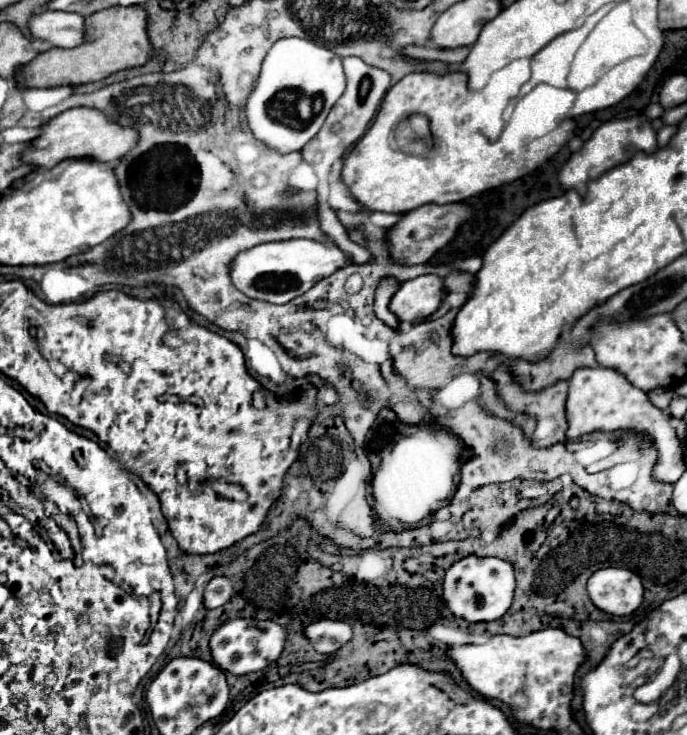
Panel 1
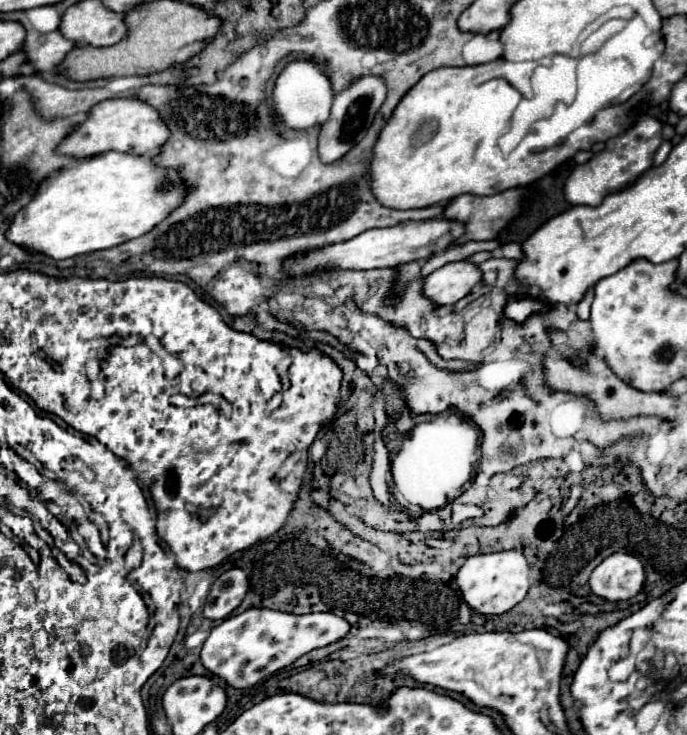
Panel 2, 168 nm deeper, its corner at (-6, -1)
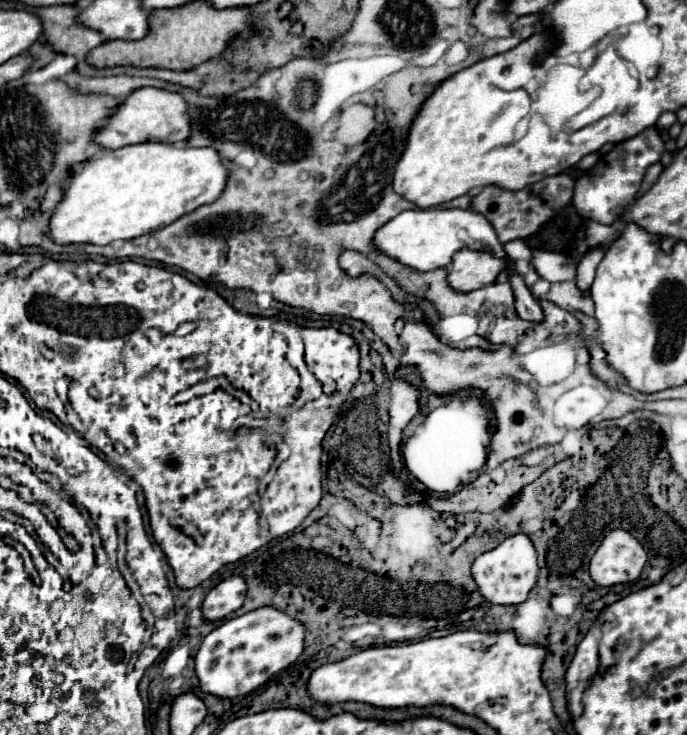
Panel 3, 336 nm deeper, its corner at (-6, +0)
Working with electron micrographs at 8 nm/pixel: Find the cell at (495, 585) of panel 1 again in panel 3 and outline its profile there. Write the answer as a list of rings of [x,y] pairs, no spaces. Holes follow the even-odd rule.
[[[525,533],[507,537],[499,547],[479,555],[473,563],[473,577],[481,595],[493,605],[519,605],[527,599],[527,593],[537,581],[537,553]]]

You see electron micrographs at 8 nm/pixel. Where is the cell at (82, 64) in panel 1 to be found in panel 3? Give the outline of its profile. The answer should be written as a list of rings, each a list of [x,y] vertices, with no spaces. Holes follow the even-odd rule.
[[[193,1],[175,9],[153,9],[149,13],[151,33],[141,41],[107,41],[99,49],[91,51],[91,65],[113,67],[113,65],[133,65],[133,67],[161,67],[161,69],[193,69],[205,61],[211,61],[227,49],[227,43],[235,35],[249,27],[251,13],[245,7],[239,9],[215,9],[207,1]]]

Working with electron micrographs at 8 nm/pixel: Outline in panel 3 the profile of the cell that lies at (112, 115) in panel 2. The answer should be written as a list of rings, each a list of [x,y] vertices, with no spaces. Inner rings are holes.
[[[143,87],[143,89],[133,91],[119,105],[119,109],[113,111],[113,115],[95,135],[95,141],[107,149],[119,149],[125,145],[135,145],[135,143],[145,143],[145,141],[183,145],[189,139],[189,133],[191,133],[191,117],[187,113],[187,103],[181,97],[181,93]]]

